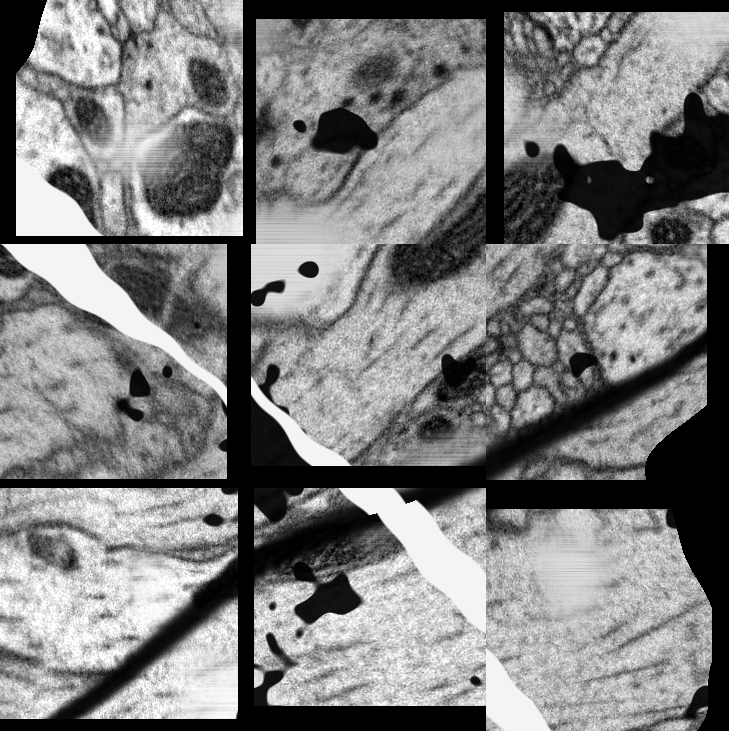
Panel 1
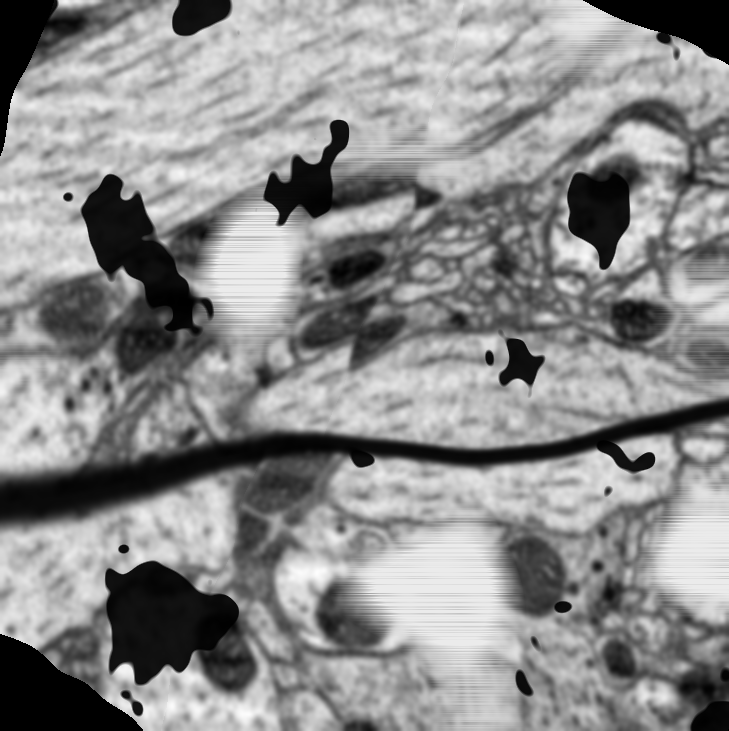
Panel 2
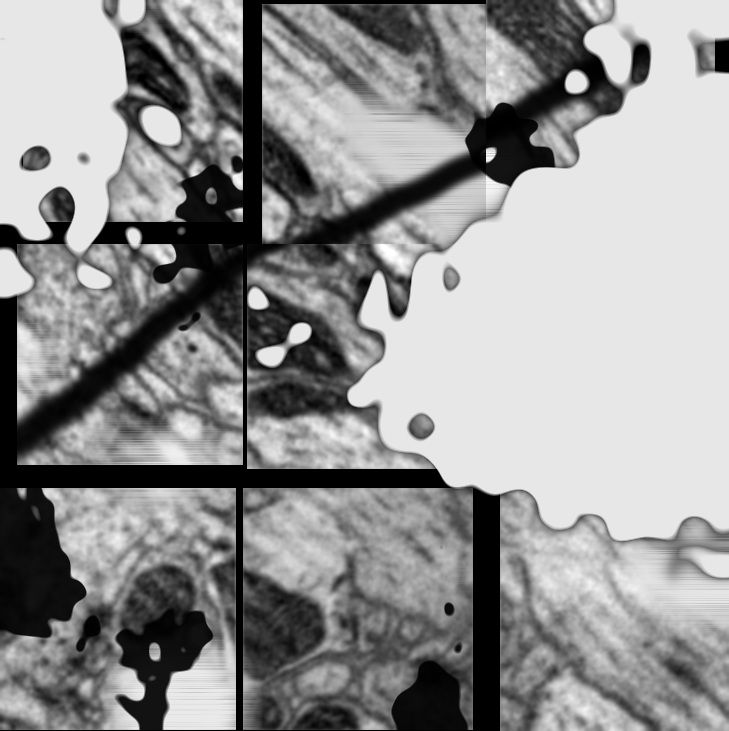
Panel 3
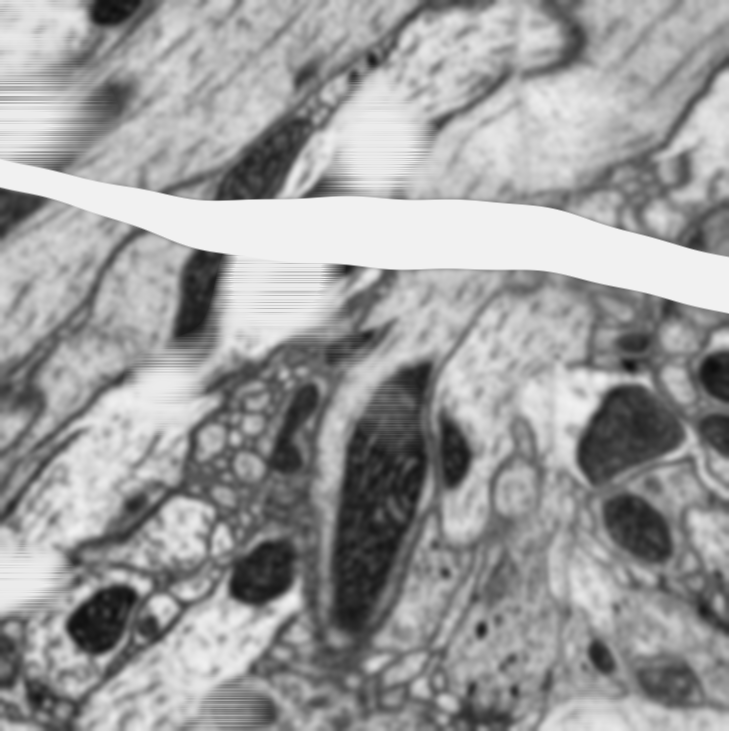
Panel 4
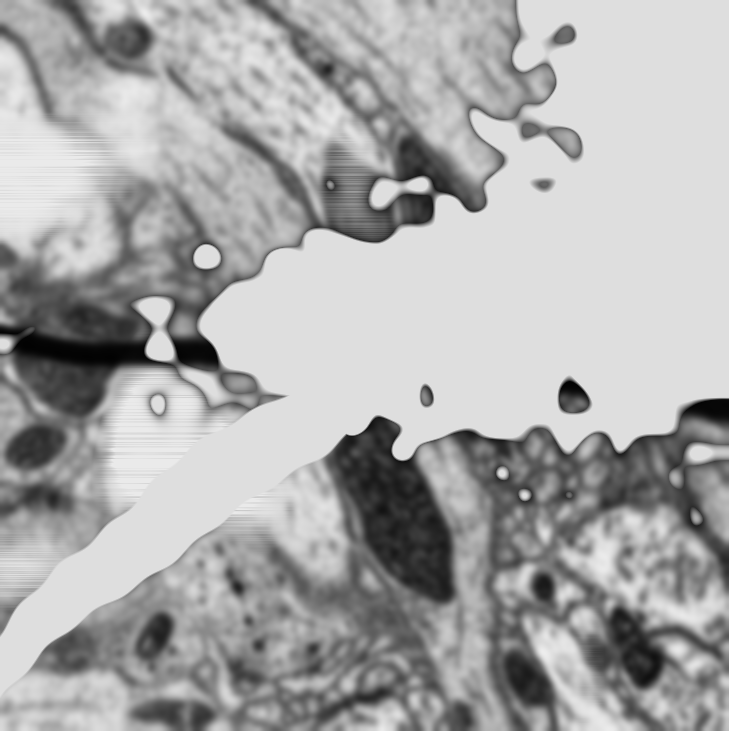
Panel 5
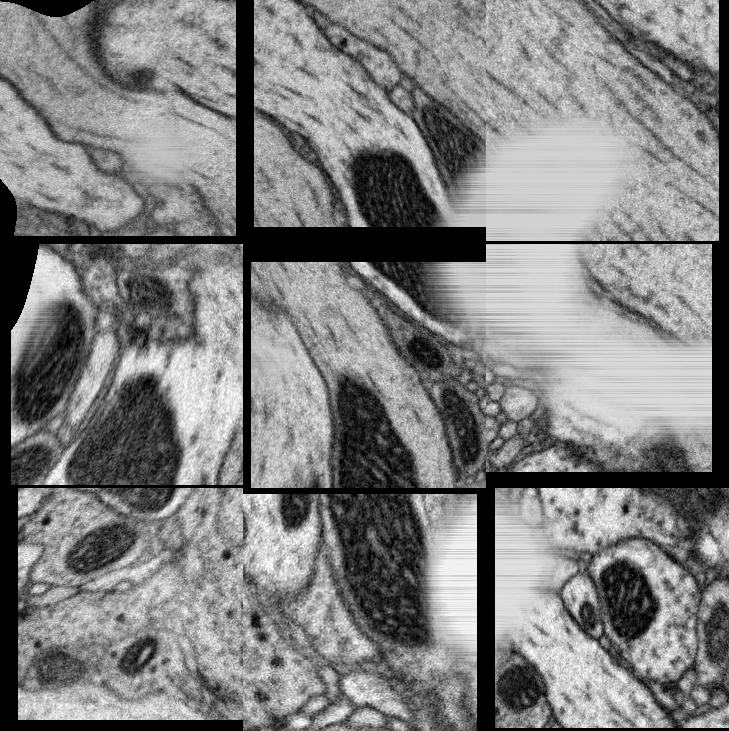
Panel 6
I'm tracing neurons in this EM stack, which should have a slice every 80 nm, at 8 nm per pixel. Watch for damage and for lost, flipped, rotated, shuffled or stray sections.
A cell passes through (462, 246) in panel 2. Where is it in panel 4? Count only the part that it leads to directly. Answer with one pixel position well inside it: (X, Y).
(210, 439)

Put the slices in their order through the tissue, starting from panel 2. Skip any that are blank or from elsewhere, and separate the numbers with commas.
2, 1, 5, 6, 4, 3

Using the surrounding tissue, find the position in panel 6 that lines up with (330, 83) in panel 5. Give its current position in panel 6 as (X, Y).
(343, 57)

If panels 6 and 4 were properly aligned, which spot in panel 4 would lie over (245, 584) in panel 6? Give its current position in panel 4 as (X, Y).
(492, 559)

